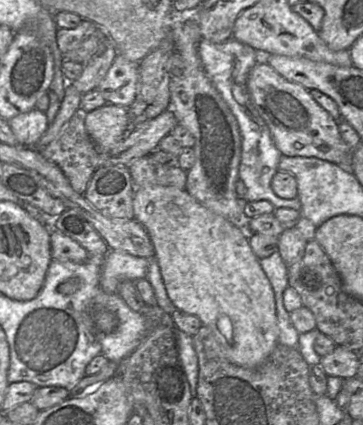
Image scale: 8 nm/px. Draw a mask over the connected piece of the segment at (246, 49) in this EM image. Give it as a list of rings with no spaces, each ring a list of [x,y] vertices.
[[[231,37],[218,44],[202,39],[198,45],[198,52],[206,75],[238,122],[242,140],[239,180],[247,188],[244,200],[246,202],[266,200],[275,208],[290,208],[300,211],[301,203],[297,197],[294,199],[281,198],[271,188],[272,178],[279,171],[278,164],[282,154],[275,146],[270,130],[254,107],[248,91],[249,74],[257,64],[256,50]]]

